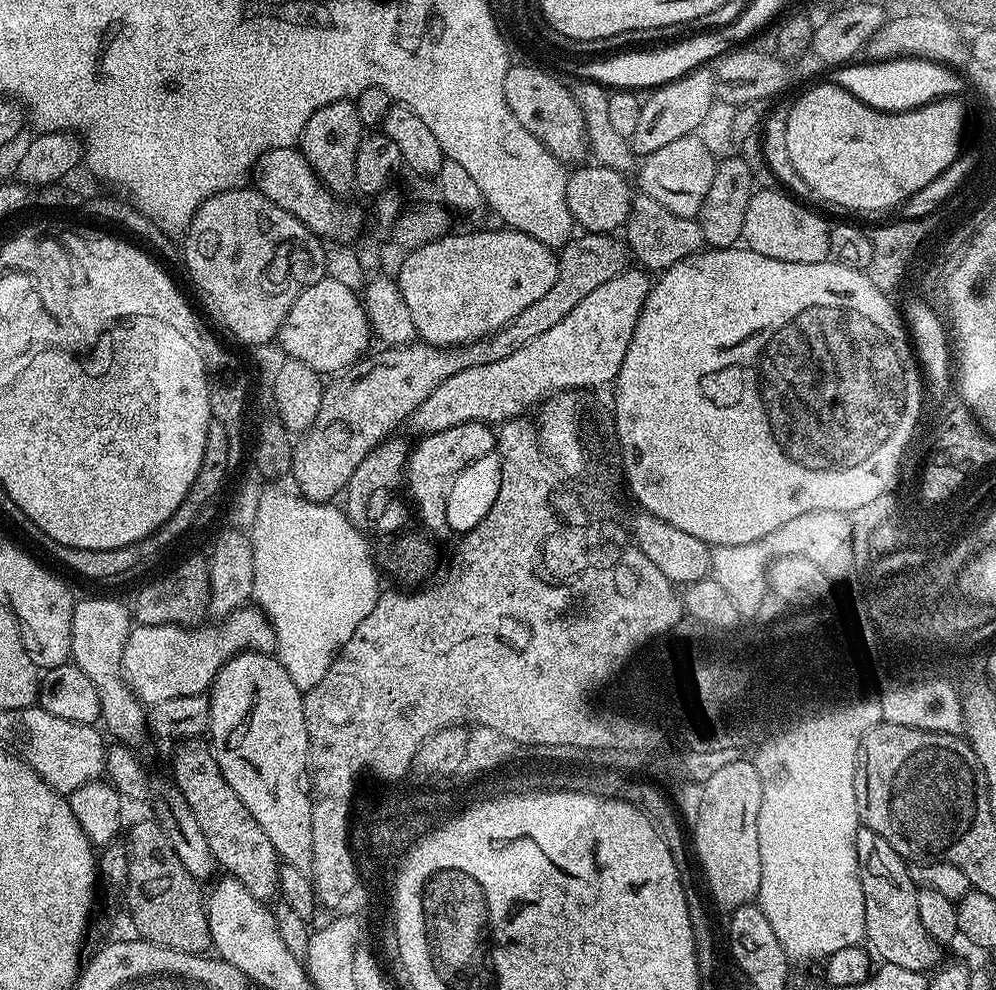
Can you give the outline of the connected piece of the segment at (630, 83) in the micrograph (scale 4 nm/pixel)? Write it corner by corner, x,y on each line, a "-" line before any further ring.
701,34
693,36
690,40
681,40
675,44
669,44
666,48
655,50
643,50
644,52
629,52
624,50
621,57
611,60
611,63
591,64
578,70
581,81
595,82
605,86
611,86
616,90
655,90
661,84
669,84
672,80
678,80
689,72
695,72
697,68
707,65
713,59
708,53
709,46
717,46
715,35

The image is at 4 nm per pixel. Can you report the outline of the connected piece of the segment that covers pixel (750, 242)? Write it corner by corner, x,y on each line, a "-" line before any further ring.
776,188
762,189
753,191
746,206
742,240
750,250
766,258
778,258
778,262
822,262
829,259
829,227
829,221
811,212
799,199

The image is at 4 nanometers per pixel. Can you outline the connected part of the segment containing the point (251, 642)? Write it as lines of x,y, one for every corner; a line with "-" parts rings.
255,606
237,608
229,616
219,621
220,629
211,632
204,626
188,626
182,624
136,624
132,633
126,638
126,650
122,654
124,678
132,688
132,692
146,706
166,702
166,698
182,698
190,694
204,694
212,687
212,679
218,670
231,656
240,652
271,653
276,646
276,635
268,617

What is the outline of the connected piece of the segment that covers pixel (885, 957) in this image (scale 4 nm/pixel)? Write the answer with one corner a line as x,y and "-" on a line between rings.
861,826
856,831
856,861
866,906
864,934
867,947
873,953
876,951
883,963
893,963
903,969
928,974
941,963
942,948
926,934
926,930
922,930
922,922
918,918
917,887
910,878
909,865
904,864
904,858
874,830

